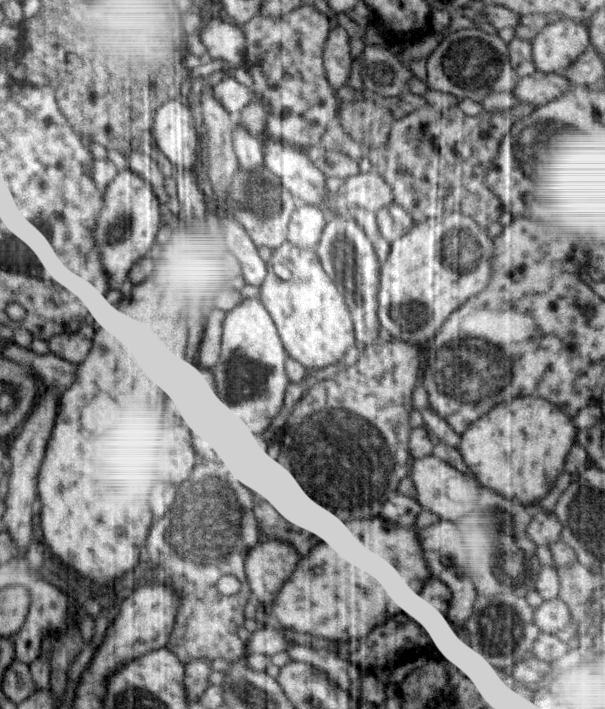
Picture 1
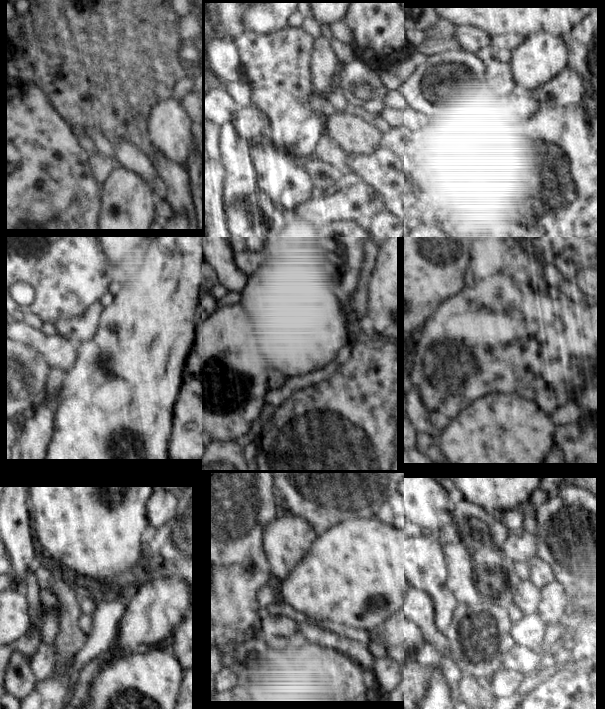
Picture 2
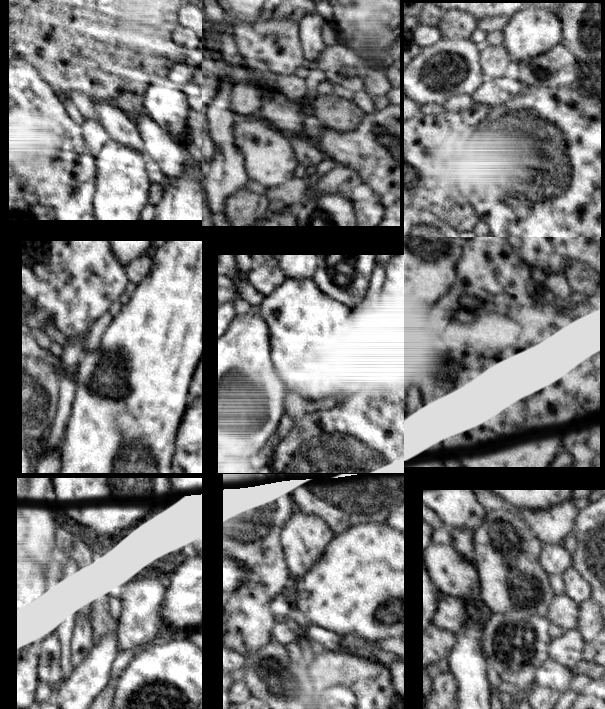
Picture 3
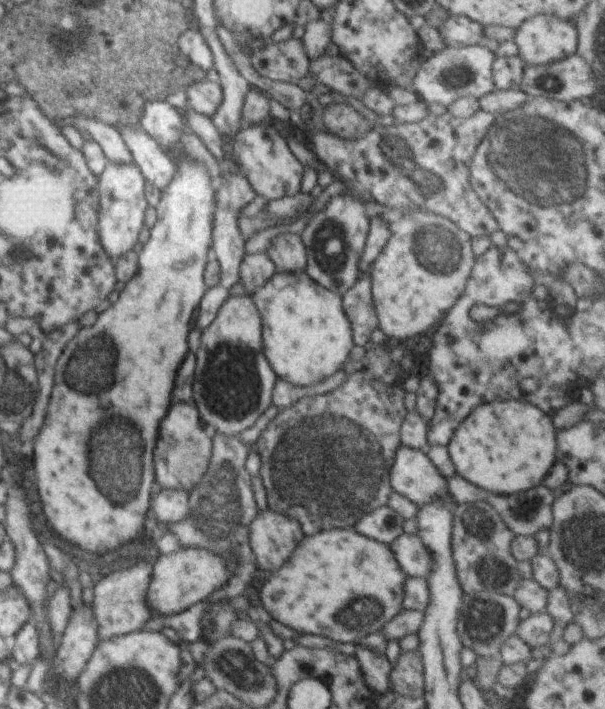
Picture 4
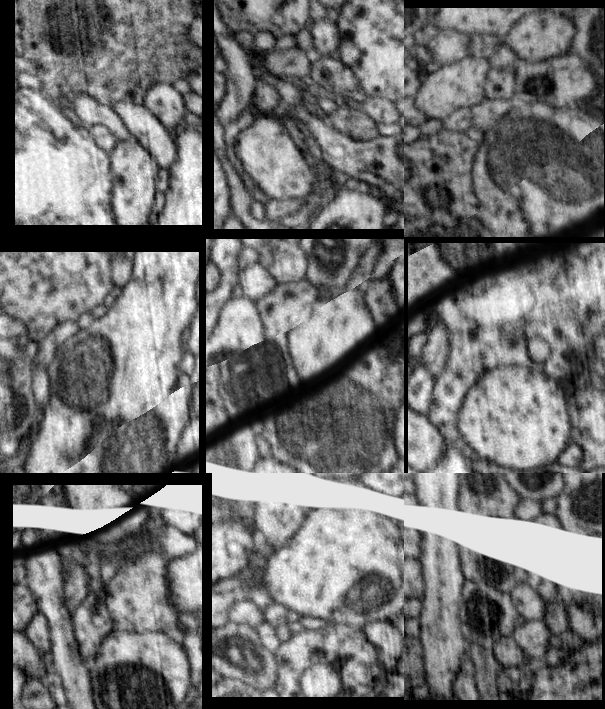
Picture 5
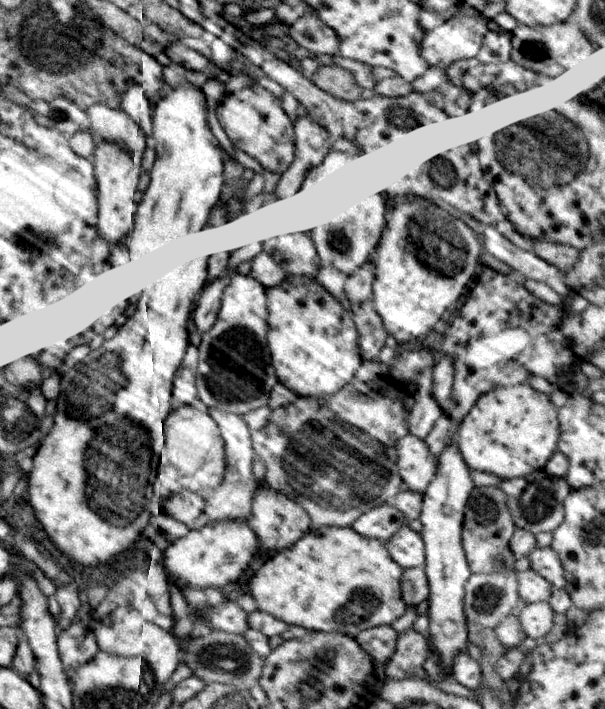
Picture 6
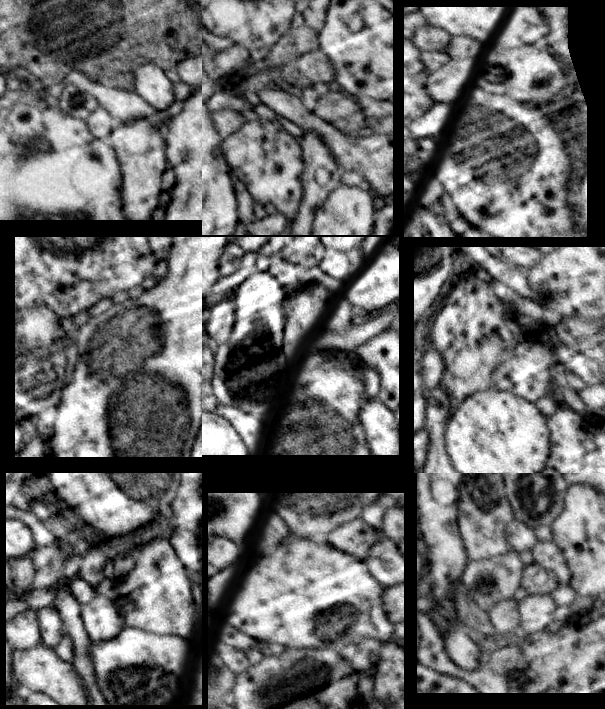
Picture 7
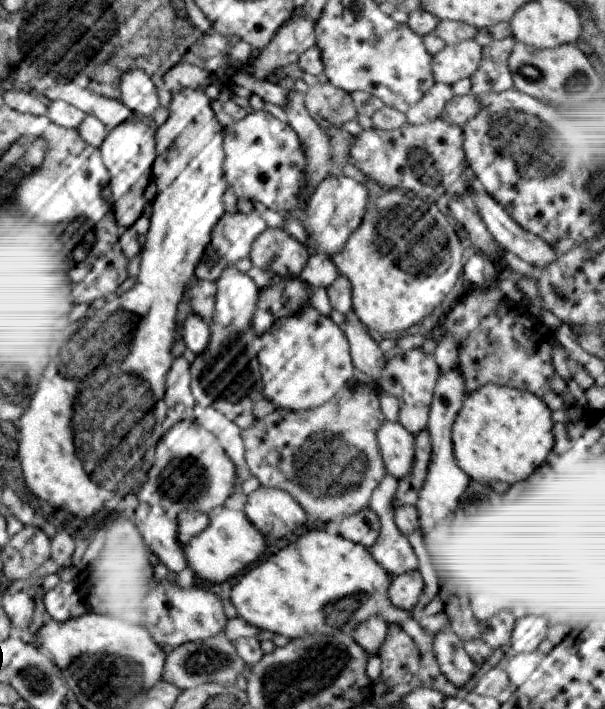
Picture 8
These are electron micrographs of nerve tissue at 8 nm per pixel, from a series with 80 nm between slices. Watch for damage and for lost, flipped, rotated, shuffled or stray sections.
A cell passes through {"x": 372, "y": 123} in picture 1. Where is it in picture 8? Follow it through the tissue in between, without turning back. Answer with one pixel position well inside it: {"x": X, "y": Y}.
{"x": 327, "y": 101}

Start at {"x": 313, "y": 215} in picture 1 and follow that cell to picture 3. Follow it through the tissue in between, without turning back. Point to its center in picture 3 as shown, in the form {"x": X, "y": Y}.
{"x": 298, "y": 259}

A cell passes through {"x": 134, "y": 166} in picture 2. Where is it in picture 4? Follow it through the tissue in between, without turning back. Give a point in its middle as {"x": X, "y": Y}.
{"x": 109, "y": 138}

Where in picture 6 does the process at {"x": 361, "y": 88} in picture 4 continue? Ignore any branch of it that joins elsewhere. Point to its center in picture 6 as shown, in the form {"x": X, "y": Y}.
{"x": 311, "y": 33}

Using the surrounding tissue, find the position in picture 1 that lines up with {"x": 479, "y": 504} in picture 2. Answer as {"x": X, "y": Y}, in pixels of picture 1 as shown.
{"x": 498, "y": 490}

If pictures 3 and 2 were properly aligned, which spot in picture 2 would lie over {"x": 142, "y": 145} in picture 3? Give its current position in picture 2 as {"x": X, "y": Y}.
{"x": 147, "y": 162}

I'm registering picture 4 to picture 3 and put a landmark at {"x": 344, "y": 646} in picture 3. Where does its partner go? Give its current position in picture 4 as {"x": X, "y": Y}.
{"x": 315, "y": 644}

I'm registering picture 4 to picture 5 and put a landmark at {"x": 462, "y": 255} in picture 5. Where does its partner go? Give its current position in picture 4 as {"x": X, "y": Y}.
{"x": 431, "y": 255}

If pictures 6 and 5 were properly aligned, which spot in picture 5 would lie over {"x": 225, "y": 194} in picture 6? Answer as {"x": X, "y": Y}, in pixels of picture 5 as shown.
{"x": 237, "y": 222}

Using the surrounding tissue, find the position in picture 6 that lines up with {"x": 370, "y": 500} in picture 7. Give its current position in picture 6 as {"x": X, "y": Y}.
{"x": 390, "y": 487}

